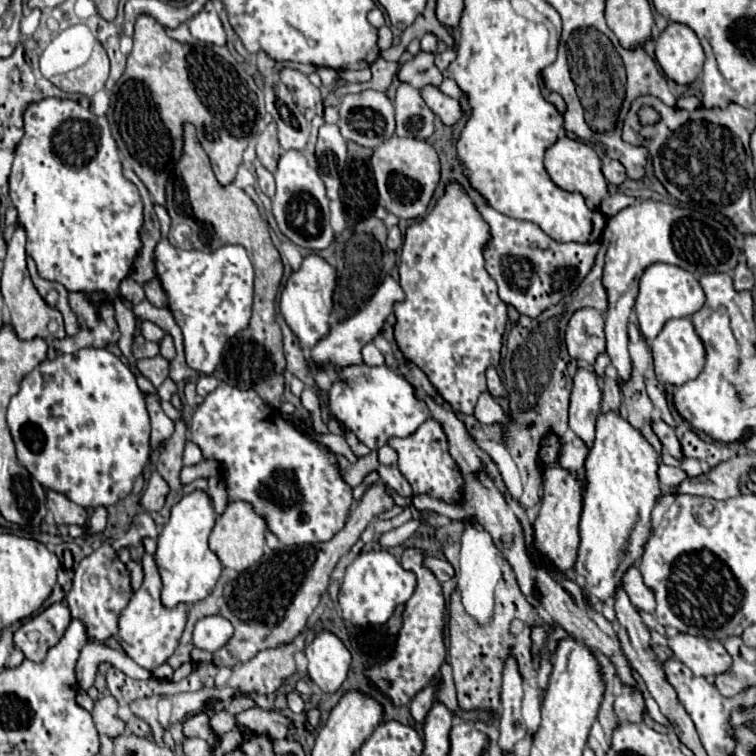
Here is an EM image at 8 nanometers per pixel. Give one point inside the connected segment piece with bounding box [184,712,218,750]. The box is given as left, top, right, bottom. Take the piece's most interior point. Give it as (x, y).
(197, 725)

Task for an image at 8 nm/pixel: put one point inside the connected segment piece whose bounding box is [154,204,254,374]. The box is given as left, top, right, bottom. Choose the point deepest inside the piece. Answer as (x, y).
(209, 294)

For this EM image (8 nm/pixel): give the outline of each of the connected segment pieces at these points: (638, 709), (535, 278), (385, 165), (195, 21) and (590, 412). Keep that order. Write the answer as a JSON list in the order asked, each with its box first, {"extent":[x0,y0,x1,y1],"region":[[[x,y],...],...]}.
[{"extent":[614,686,644,722],"region":[[[624,686],[622,694],[616,696],[614,710],[616,710],[618,718],[628,718],[632,722],[640,722],[642,720],[642,710],[644,710],[644,700],[638,692]]]},{"extent":[480,202,600,318],"region":[[[480,202],[480,214],[490,224],[492,242],[484,250],[486,270],[498,282],[498,294],[506,304],[512,304],[520,314],[530,318],[538,316],[542,310],[558,304],[564,296],[574,292],[578,284],[584,280],[588,270],[594,264],[594,256],[600,248],[594,244],[578,244],[578,242],[556,242],[540,230],[534,222],[510,218],[500,214],[492,206]]]},{"extent":[370,136,440,220],"region":[[[392,136],[388,138],[388,142],[384,142],[374,150],[370,164],[374,170],[380,198],[384,200],[388,212],[392,212],[402,220],[416,220],[424,216],[440,180],[438,154],[426,140]]]},{"extent":[188,2,226,46],"region":[[[206,2],[206,6],[188,20],[190,32],[194,38],[202,40],[202,42],[210,42],[210,44],[218,44],[224,46],[226,44],[226,34],[222,28],[222,22],[212,6],[212,2]]]},{"extent":[570,368,602,448],"region":[[[580,368],[574,376],[574,388],[570,396],[570,430],[580,436],[588,448],[592,446],[600,402],[602,392],[594,370]]]}]

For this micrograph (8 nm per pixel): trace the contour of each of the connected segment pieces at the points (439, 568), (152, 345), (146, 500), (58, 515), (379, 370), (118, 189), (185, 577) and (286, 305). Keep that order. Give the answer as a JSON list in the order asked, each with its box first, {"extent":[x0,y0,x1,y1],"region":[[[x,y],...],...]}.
[{"extent":[424,556,454,582],"region":[[[434,556],[424,558],[424,566],[438,578],[438,582],[446,582],[454,576],[454,568],[446,560],[438,560]]]},{"extent":[132,336,160,360],"region":[[[142,336],[134,338],[132,354],[136,356],[136,360],[140,360],[140,358],[154,358],[154,356],[158,356],[158,352],[160,352],[160,346],[156,342],[148,342]]]},{"extent":[140,472,168,512],"region":[[[152,472],[152,476],[148,478],[146,482],[146,488],[142,492],[142,498],[140,498],[140,506],[142,510],[148,510],[148,512],[158,512],[162,508],[162,500],[166,496],[168,488],[164,486],[162,482],[162,476],[158,472]]]},{"extent":[46,490,88,524],"region":[[[54,490],[46,492],[46,508],[52,512],[56,524],[84,524],[88,520],[88,512],[82,506],[76,506],[64,494],[56,494]]]},{"extent":[330,364,430,450],"region":[[[360,364],[338,370],[336,374],[338,376],[330,388],[330,412],[370,450],[382,448],[392,436],[412,434],[426,418],[430,418],[430,410],[426,402],[418,398],[416,388],[388,366]]]},{"extent":[10,98,142,296],"region":[[[44,98],[36,104],[30,104],[28,110],[24,112],[24,138],[20,140],[16,154],[14,154],[14,162],[12,162],[12,174],[10,174],[10,198],[12,204],[16,206],[18,212],[18,222],[24,226],[26,236],[28,236],[28,244],[26,244],[26,252],[34,258],[36,266],[38,266],[38,274],[44,280],[56,280],[60,284],[66,286],[68,292],[84,292],[90,294],[94,290],[104,290],[110,296],[118,294],[118,284],[130,274],[132,262],[140,250],[140,226],[142,226],[142,200],[140,194],[136,190],[136,186],[132,182],[128,182],[122,174],[122,162],[118,156],[118,148],[116,142],[112,138],[110,126],[106,116],[96,116],[94,112],[90,112],[90,108],[82,106],[78,100],[62,100],[62,98]]]},{"extent":[154,490,222,608],"region":[[[194,490],[172,508],[170,520],[166,522],[162,534],[158,536],[158,550],[154,556],[164,584],[162,588],[164,606],[172,608],[180,602],[194,604],[212,592],[222,572],[220,558],[216,558],[216,554],[212,554],[212,550],[208,548],[208,536],[212,532],[214,522],[216,512],[212,498],[206,490]]]},{"extent":[280,254,336,350],"region":[[[308,254],[304,256],[298,270],[294,270],[280,294],[280,312],[290,326],[290,330],[298,336],[300,346],[304,350],[312,348],[322,336],[328,332],[328,318],[332,312],[332,292],[336,286],[336,268],[330,266],[322,256]]]}]

